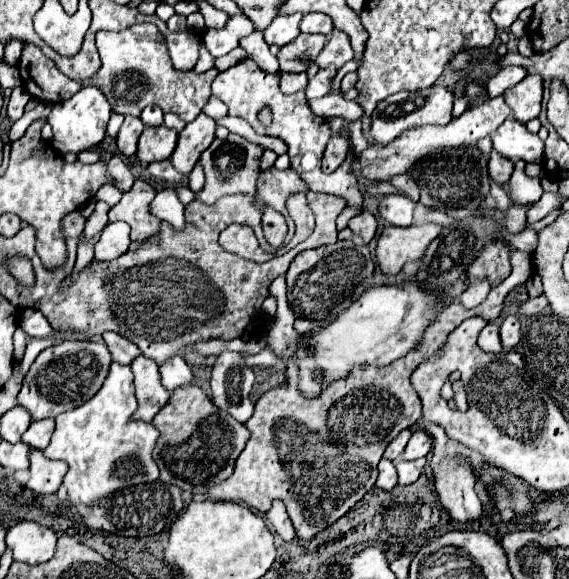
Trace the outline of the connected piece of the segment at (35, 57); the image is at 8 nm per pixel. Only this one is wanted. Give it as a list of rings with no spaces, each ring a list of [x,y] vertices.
[[[34,44],[24,46],[18,70],[30,96],[48,104],[68,100],[68,96],[74,96],[84,86],[82,82],[62,74],[56,64]]]

